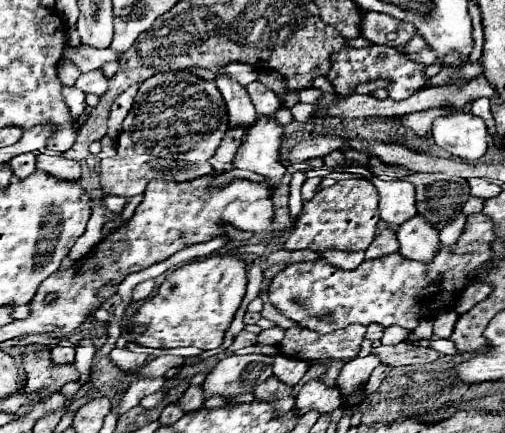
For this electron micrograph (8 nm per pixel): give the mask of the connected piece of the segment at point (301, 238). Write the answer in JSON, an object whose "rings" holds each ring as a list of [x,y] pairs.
{"rings":[[[344,180],[334,186],[322,188],[316,196],[304,204],[302,214],[296,218],[290,238],[286,240],[288,250],[366,250],[376,236],[378,196],[376,188],[368,180]]]}

